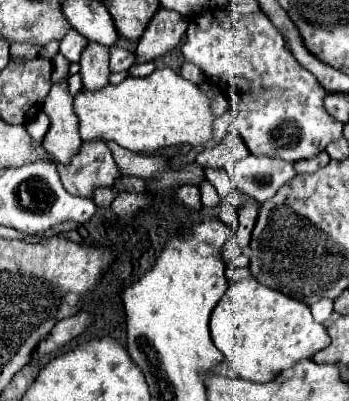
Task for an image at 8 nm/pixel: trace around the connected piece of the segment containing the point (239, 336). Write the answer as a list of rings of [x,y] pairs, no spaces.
[[[232,237],[224,245],[224,259],[228,265],[226,279],[230,287],[212,311],[210,335],[216,349],[220,349],[220,353],[228,361],[230,369],[234,369],[246,381],[264,383],[268,379],[274,379],[280,371],[292,367],[296,361],[312,357],[320,349],[328,347],[330,339],[326,327],[312,319],[310,307],[306,303],[300,303],[292,297],[280,295],[280,291],[272,291],[270,287],[256,283],[246,267],[230,267],[230,251],[238,253],[236,249],[236,239]]]

